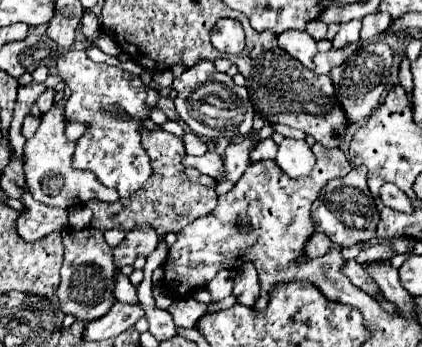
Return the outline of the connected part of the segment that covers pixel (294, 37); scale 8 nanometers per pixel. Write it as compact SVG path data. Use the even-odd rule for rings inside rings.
M287 30L277 36L277 42L279 42L279 48L283 48L289 56L297 58L303 66L313 70L313 56L317 54L317 46L307 32Z

